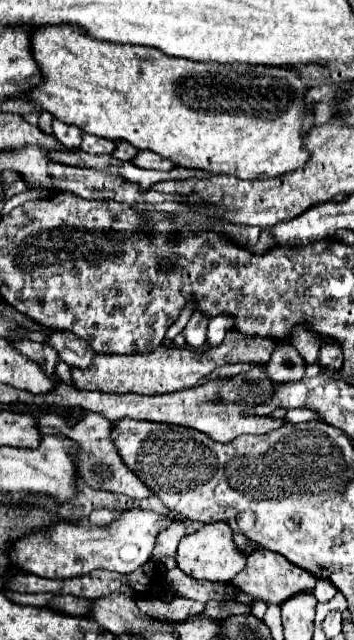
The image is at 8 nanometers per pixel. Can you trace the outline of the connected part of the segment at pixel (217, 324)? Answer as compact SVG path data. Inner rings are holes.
M225 317L209 319L209 323L207 323L207 347L217 347L225 339L225 333L229 329L231 329L229 319L225 319Z

